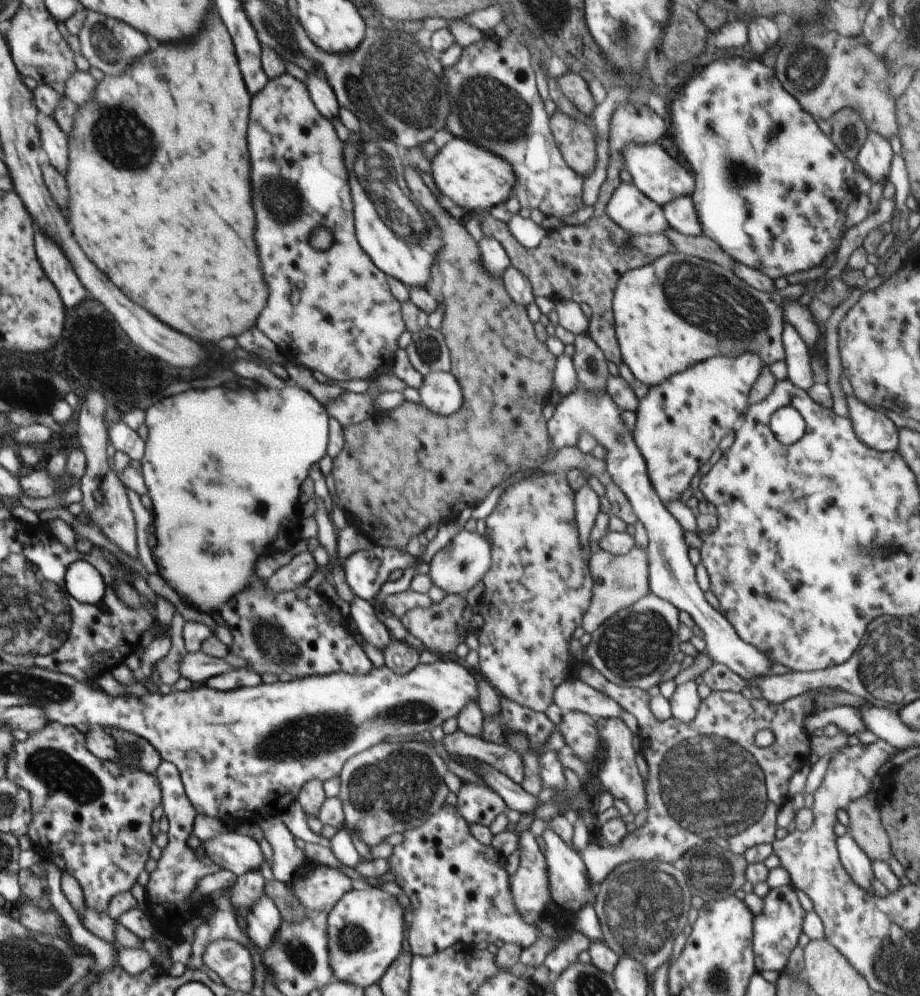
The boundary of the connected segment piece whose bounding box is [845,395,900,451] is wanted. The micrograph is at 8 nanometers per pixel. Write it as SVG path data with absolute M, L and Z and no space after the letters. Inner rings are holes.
M846 395L848 418L856 436L877 451L896 451L899 445L899 429L881 408L872 409L857 398Z

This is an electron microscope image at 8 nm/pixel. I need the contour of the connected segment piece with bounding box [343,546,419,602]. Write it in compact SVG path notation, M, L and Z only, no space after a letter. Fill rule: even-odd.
M377 546L351 554L343 562L343 569L353 594L373 602L393 570L404 570L418 559L406 550Z

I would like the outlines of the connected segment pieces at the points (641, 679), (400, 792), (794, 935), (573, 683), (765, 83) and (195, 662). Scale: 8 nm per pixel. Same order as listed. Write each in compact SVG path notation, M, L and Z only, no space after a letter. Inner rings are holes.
M649 592L591 633L592 639L586 646L584 661L614 684L638 687L645 691L652 686L659 686L666 670L674 664L674 656L680 652L678 612L671 602Z
M384 741L355 754L338 776L345 828L364 844L375 847L396 832L402 834L420 826L447 804L446 796L451 790L444 775L448 771L444 760L420 741Z
M790 884L770 889L763 901L762 914L753 918L754 966L758 973L763 970L776 970L781 974L787 968L790 953L798 945L798 936L803 932L803 920L807 912L797 896L796 889Z
M579 680L564 681L554 691L553 702L563 712L580 711L595 719L613 719L620 717L623 708L615 699L606 696L602 691L592 688L588 683Z
M738 56L712 62L704 67L700 76L690 78L684 92L678 94L678 98L674 100L670 114L672 114L672 126L676 132L676 142L682 150L682 154L686 156L690 168L694 170L695 191L690 197L693 200L696 214L698 214L698 220L702 225L703 234L714 240L736 262L763 272L775 281L777 278L814 268L822 264L828 254L837 252L840 241L847 230L846 209L850 206L850 202L858 196L855 181L858 168L853 161L844 156L841 150L838 150L833 140L818 127L817 119L800 106L797 98L788 94L783 84L776 78L773 69L766 67L762 60L750 60Z
M202 652L188 653L180 663L180 674L191 680L195 686L204 684L213 676L236 669L252 669L245 658L230 654L226 658L216 658ZM250 667L250 668L249 668Z

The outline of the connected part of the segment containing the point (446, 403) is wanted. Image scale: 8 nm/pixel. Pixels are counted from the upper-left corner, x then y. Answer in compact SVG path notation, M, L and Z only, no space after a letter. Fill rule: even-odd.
M434 371L424 375L418 390L422 404L436 414L447 417L463 405L463 390L452 372Z

